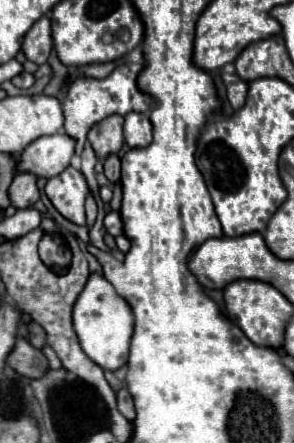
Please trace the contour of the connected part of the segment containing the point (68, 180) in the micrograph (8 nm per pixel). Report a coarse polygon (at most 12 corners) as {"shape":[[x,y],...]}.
{"shape":[[69,166],[45,194],[63,218],[87,226],[87,182]]}

